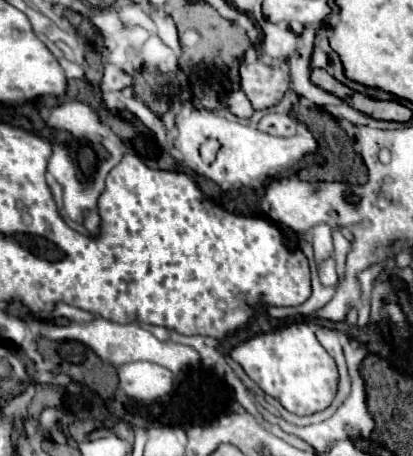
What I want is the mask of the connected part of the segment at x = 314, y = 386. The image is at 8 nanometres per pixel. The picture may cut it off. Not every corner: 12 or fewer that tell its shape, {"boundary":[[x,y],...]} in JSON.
{"boundary":[[307,322],[233,348],[265,394],[301,414],[337,392],[335,360]]}

